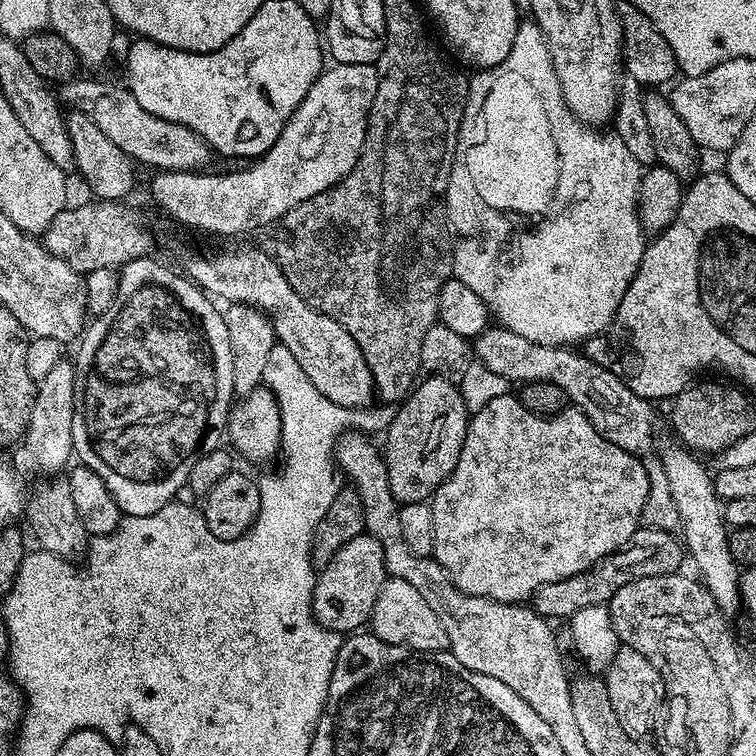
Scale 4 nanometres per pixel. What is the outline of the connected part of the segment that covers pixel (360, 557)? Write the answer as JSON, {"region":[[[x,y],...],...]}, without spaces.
{"region":[[[361,534],[350,538],[330,558],[326,567],[319,569],[312,595],[312,613],[323,628],[341,634],[355,634],[371,621],[378,590],[389,577],[382,558],[382,546],[373,536]]]}

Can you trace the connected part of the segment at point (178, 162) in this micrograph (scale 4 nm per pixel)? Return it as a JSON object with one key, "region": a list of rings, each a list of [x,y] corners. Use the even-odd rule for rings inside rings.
{"region":[[[65,80],[58,88],[58,100],[65,109],[81,112],[118,146],[137,165],[149,164],[152,170],[166,172],[194,172],[204,170],[214,159],[214,153],[207,142],[186,126],[150,114],[138,106],[138,98],[123,83],[111,84],[108,80]],[[148,144],[156,144],[156,152],[148,152]]]}

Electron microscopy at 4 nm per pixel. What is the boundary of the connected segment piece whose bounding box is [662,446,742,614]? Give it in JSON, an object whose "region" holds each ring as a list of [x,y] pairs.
{"region":[[[676,446],[668,448],[662,453],[666,479],[670,485],[670,494],[674,498],[674,506],[678,506],[680,519],[679,531],[682,535],[682,544],[690,560],[696,563],[699,579],[708,588],[713,596],[717,608],[725,614],[741,607],[740,577],[741,569],[730,558],[728,545],[729,525],[724,522],[722,501],[716,495],[716,485],[713,473],[707,472],[702,463],[696,461],[688,448]]]}

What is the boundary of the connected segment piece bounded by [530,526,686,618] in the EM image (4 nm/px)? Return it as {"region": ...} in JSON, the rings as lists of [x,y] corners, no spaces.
{"region":[[[637,528],[624,547],[611,552],[604,560],[599,560],[592,568],[582,574],[574,574],[565,580],[550,582],[542,586],[530,597],[530,607],[539,616],[553,618],[564,616],[571,618],[578,610],[586,610],[586,606],[595,604],[607,605],[614,598],[614,594],[626,582],[634,582],[638,578],[649,578],[650,575],[670,575],[675,573],[680,563],[686,560],[686,552],[681,541],[675,535],[661,528]]]}

